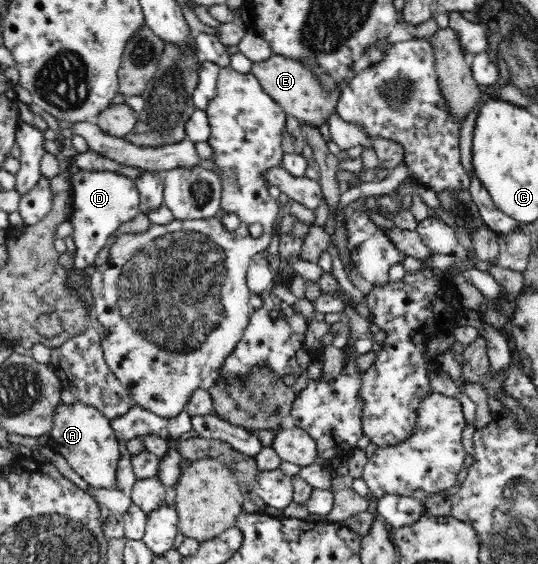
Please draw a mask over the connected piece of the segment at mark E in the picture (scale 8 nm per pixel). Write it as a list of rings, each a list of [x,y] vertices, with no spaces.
[[[271,54],[265,60],[252,62],[249,73],[257,78],[265,93],[269,95],[286,114],[291,114],[298,118],[300,122],[306,122],[313,126],[320,126],[329,118],[331,112],[335,112],[337,98],[340,91],[334,93],[325,93],[311,73],[311,69],[301,66],[301,63],[293,58],[287,58],[280,54]]]

